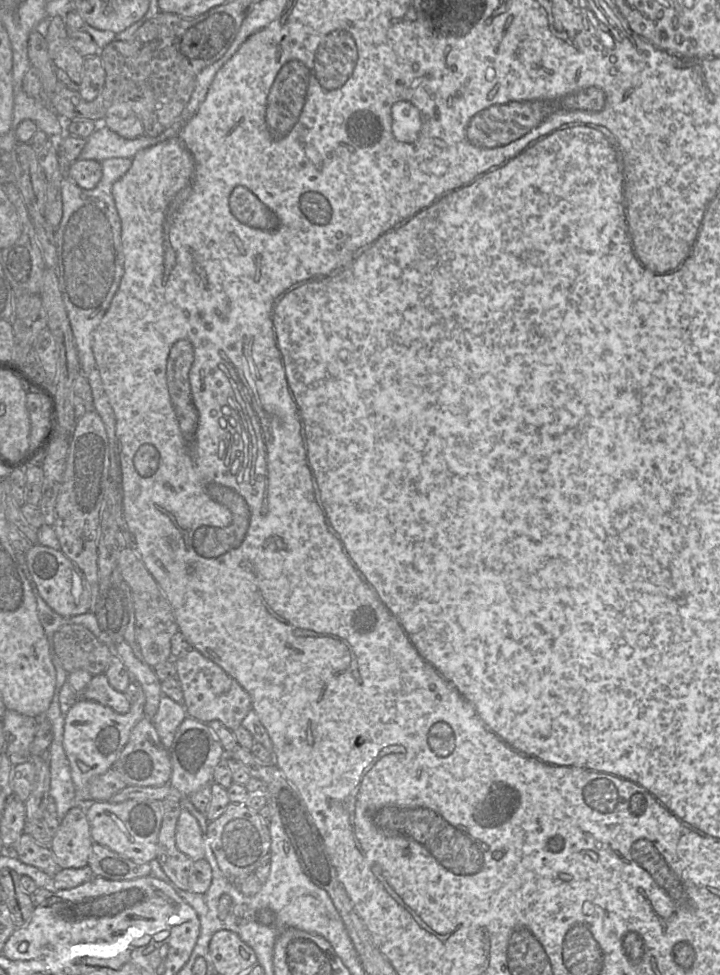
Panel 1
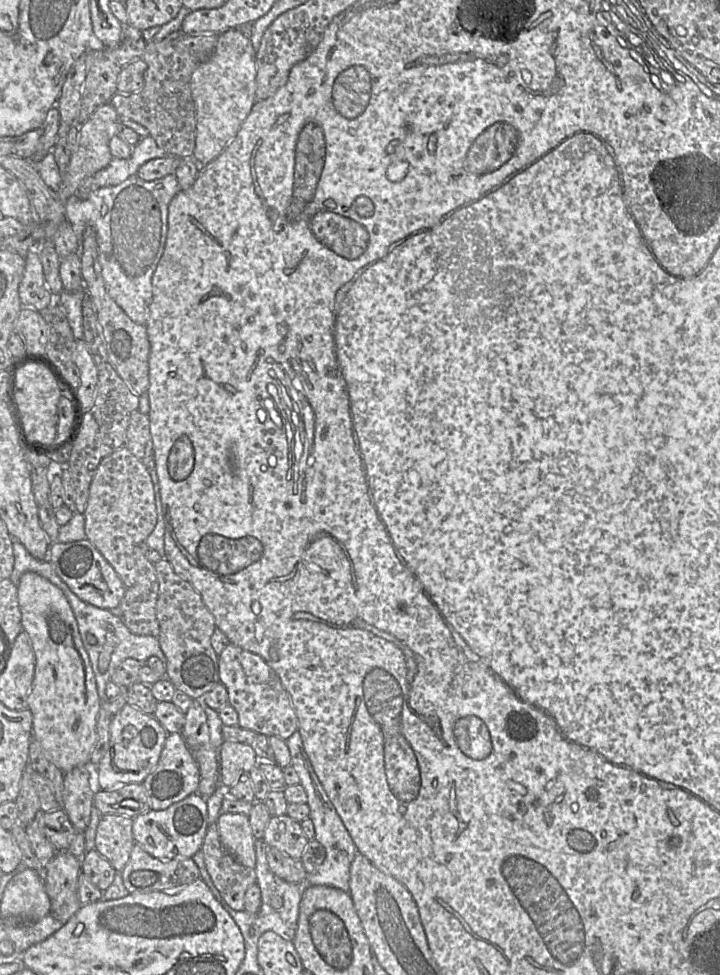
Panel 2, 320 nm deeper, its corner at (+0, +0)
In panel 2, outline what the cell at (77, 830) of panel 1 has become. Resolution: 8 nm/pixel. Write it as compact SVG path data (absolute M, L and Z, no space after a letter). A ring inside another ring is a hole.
M101 815L95 833L95 850L117 872L129 861L135 841L132 833L133 818L120 815Z

